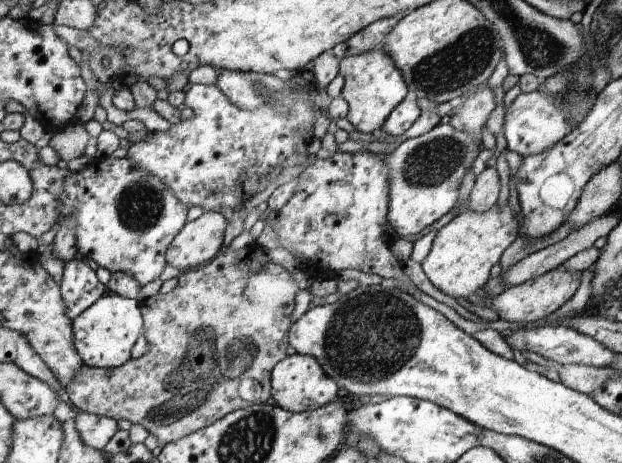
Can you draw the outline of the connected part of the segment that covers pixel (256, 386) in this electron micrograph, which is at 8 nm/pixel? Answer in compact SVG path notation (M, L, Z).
M258 246L245 247L238 250L227 248L214 257L208 264L204 264L196 269L190 269L188 272L183 272L178 278L176 289L172 289L168 293L163 294L161 291L158 294L148 297L142 302L142 310L145 316L145 331L146 340L148 341L148 351L140 357L140 359L130 359L124 365L117 368L91 368L84 366L78 375L74 377L74 381L67 385L64 395L65 399L73 406L76 411L89 412L99 416L106 416L115 420L128 419L130 423L142 425L150 435L156 435L162 444L176 441L192 432L197 432L199 429L216 423L221 420L224 415L232 413L234 410L240 410L251 406L246 399L240 397L240 393L258 393L260 395L260 404L266 403L270 397L270 371L288 357L288 343L286 343L286 333L288 327L292 325L292 311L294 311L294 297L300 291L296 287L296 282L293 279L292 273L284 266L266 260L268 251L260 249Z

